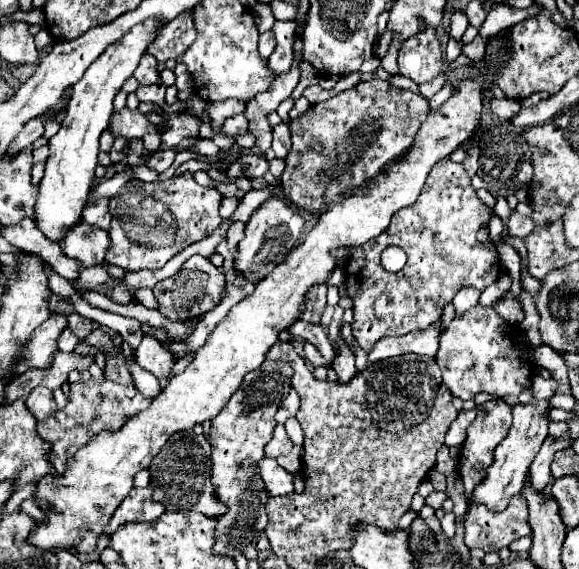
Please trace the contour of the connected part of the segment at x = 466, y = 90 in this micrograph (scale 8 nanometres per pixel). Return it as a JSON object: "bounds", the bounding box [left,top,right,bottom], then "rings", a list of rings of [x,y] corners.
{"bounds":[28,81,480,553],"rings":[[[462,81],[458,91],[422,123],[406,161],[388,169],[386,175],[380,175],[378,185],[368,189],[364,195],[350,197],[328,207],[320,215],[314,229],[306,235],[304,243],[292,249],[286,261],[256,285],[252,295],[244,297],[230,309],[230,313],[212,331],[204,347],[196,351],[188,369],[180,375],[174,375],[168,387],[154,397],[146,411],[132,415],[118,431],[98,433],[94,441],[82,447],[76,457],[68,461],[64,475],[42,477],[36,483],[32,497],[48,521],[36,521],[36,527],[28,537],[30,545],[46,551],[70,549],[94,553],[102,529],[110,523],[110,517],[122,499],[132,491],[134,475],[150,465],[152,457],[162,449],[172,433],[192,429],[196,423],[204,423],[206,419],[218,415],[242,383],[242,377],[262,365],[266,351],[278,341],[278,333],[288,329],[300,317],[306,291],[316,283],[326,283],[328,275],[336,267],[330,249],[362,245],[386,231],[390,217],[418,199],[434,163],[448,157],[462,141],[470,137],[480,123],[480,113],[480,83]]]}

